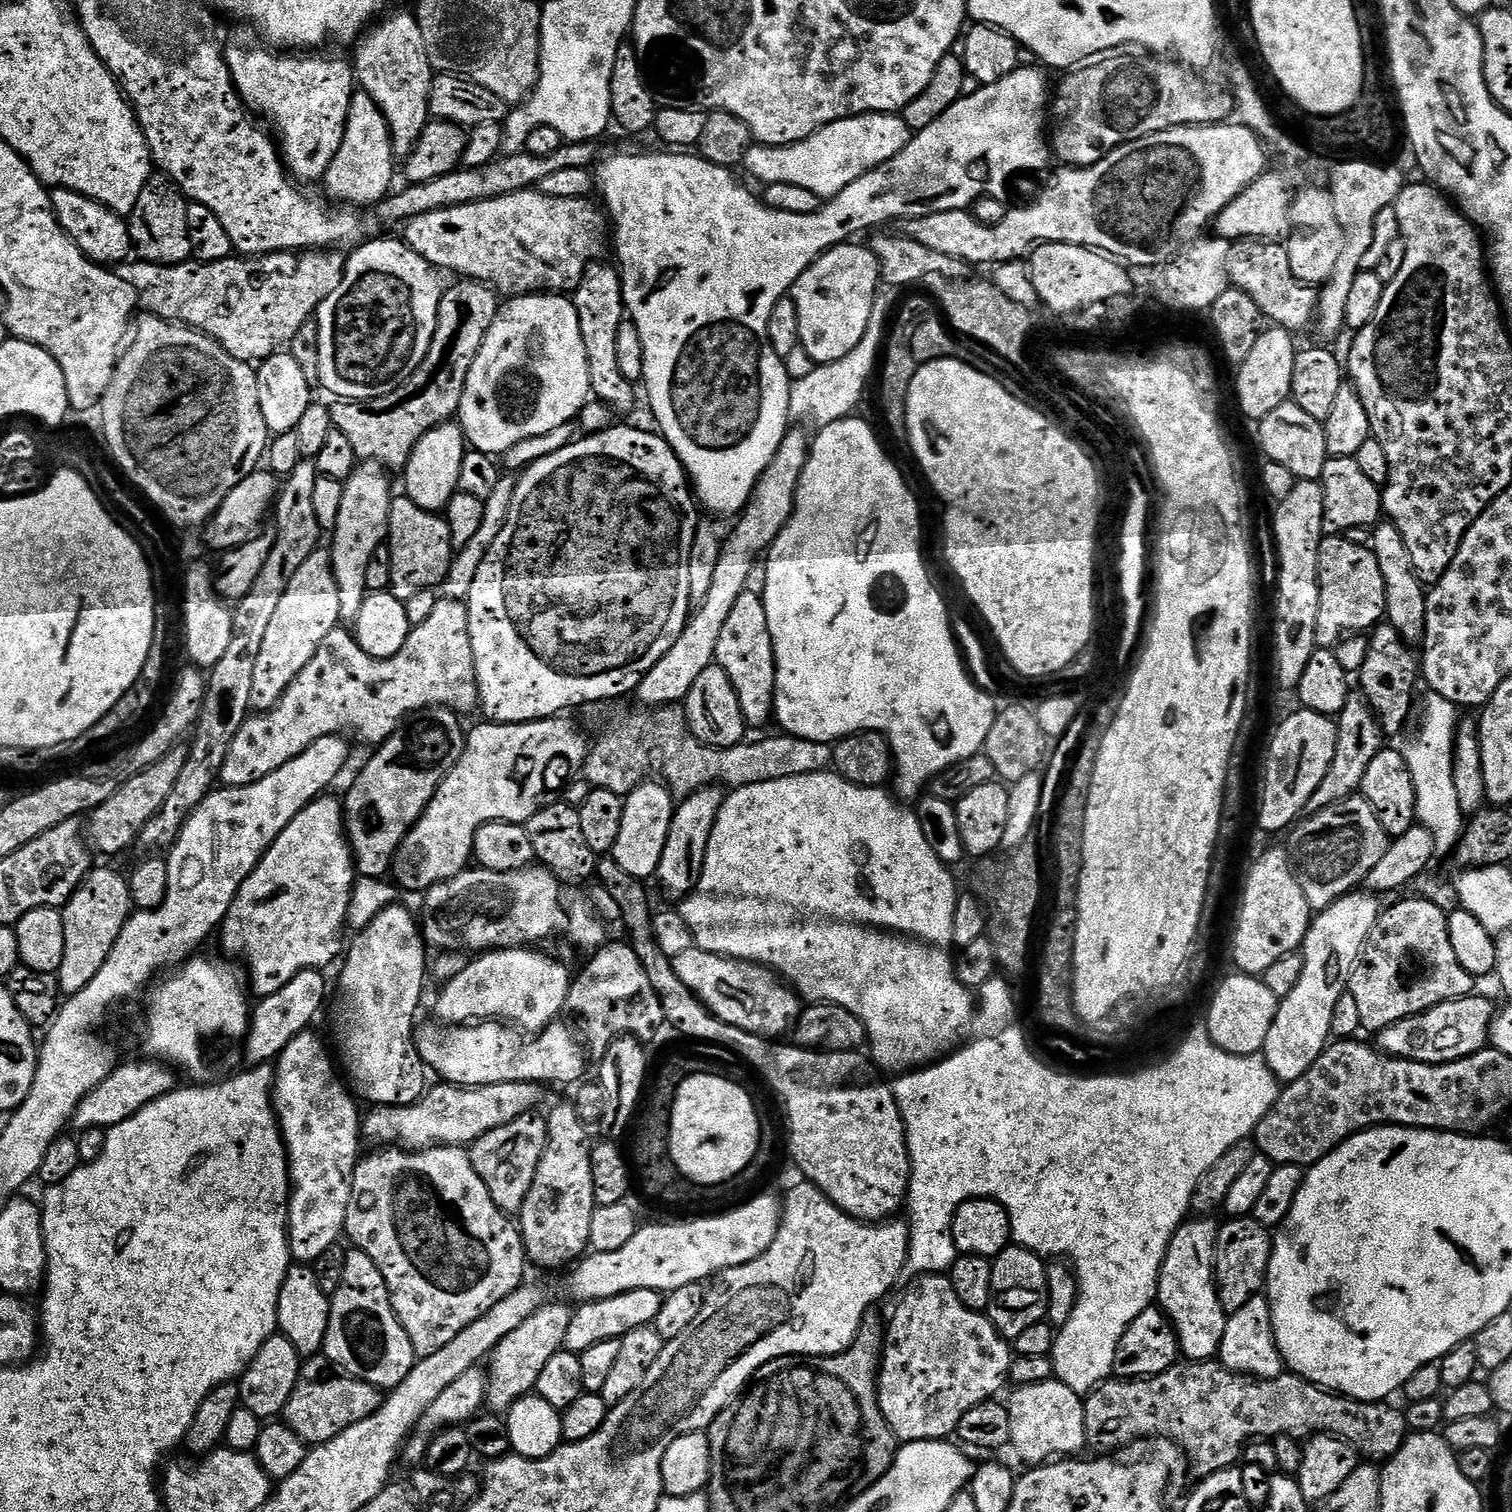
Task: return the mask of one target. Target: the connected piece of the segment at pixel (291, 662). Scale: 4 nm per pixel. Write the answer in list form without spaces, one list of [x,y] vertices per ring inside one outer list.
[[[317,550],[302,562],[298,574],[290,578],[286,594],[282,594],[282,603],[270,621],[266,630],[266,639],[262,642],[262,651],[258,654],[258,663],[254,665],[254,678],[250,689],[250,702],[256,712],[269,712],[282,694],[302,674],[306,662],[314,658],[322,638],[330,634],[341,623],[338,610],[338,582],[332,573],[332,558],[327,551]]]

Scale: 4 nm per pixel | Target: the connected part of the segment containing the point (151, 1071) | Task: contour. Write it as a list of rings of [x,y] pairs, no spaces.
[[[155,1059],[132,1060],[129,1064],[117,1063],[116,1069],[98,1082],[82,1102],[78,1102],[76,1113],[72,1116],[71,1127],[77,1133],[85,1132],[91,1128],[109,1129],[118,1126],[126,1118],[138,1114],[150,1102],[165,1096],[167,1092],[177,1087],[177,1073],[169,1065]]]

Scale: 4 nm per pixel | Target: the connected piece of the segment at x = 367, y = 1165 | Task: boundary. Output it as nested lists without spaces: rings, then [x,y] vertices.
[[[384,1146],[357,1160],[352,1175],[350,1206],[346,1210],[344,1232],[359,1251],[370,1254],[374,1266],[382,1270],[396,1311],[416,1357],[442,1350],[486,1310],[494,1310],[502,1298],[514,1294],[525,1283],[526,1253],[520,1229],[490,1198],[486,1182],[478,1178],[469,1149],[464,1146],[437,1146],[405,1150]]]

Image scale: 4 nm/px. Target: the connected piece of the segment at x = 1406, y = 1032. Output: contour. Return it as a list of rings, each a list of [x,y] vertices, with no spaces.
[[[1479,994],[1463,996],[1457,1000],[1442,1002],[1430,1010],[1420,1012],[1405,1020],[1399,1020],[1398,1023],[1390,1025],[1389,1028],[1384,1028],[1375,1037],[1374,1044],[1384,1055],[1396,1056],[1399,1060],[1413,1060],[1423,1064],[1454,1062],[1475,1052],[1480,1052],[1489,1043],[1492,1021],[1497,1011],[1497,1005],[1492,1005],[1484,996],[1479,996]]]

